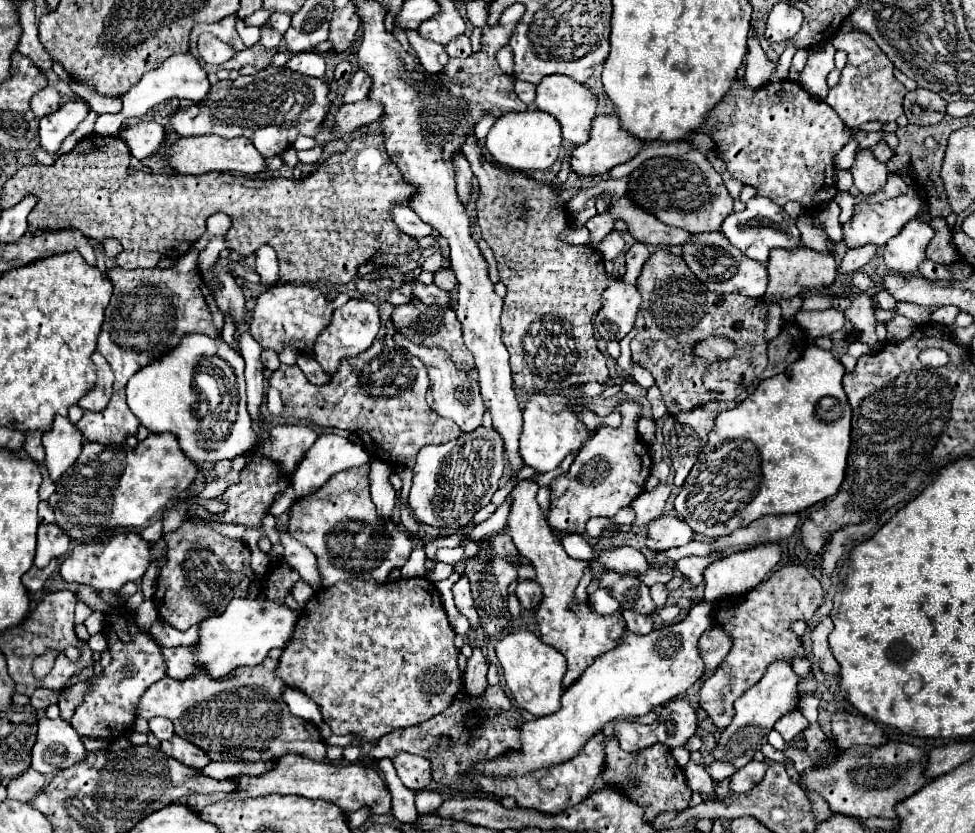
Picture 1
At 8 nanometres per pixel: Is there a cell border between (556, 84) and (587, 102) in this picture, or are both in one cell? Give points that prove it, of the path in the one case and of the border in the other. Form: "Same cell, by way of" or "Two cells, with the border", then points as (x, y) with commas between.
Same cell, by way of (572, 97)

